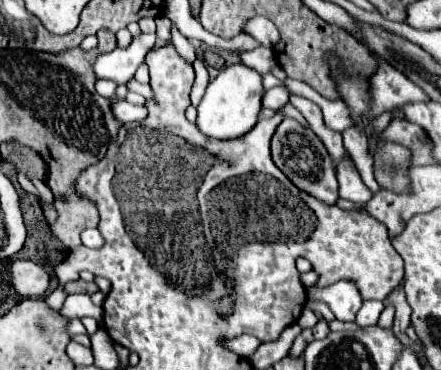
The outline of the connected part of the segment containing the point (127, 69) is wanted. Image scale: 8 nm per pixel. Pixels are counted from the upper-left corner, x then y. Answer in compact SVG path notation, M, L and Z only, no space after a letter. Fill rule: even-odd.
M139 33L133 37L131 45L125 49L115 49L111 53L97 55L93 63L93 73L97 79L111 79L117 85L127 83L143 63L147 51L155 45L155 35Z

